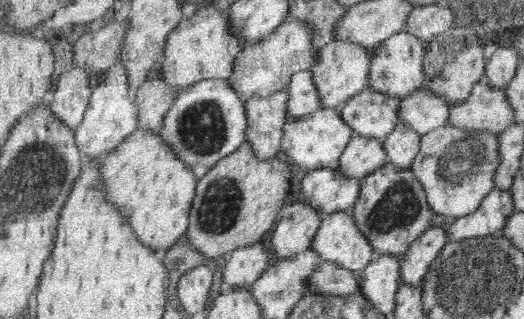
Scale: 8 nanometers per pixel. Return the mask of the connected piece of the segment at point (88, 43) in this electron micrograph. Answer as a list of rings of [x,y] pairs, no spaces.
[[[105,16],[101,26],[103,26],[101,30],[91,30],[83,34],[83,38],[73,46],[73,66],[91,70],[95,82],[101,73],[107,72],[121,60],[121,45],[125,33],[131,26],[131,20],[127,16],[120,22],[113,19],[107,24]]]

